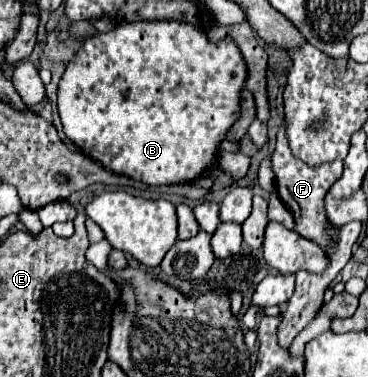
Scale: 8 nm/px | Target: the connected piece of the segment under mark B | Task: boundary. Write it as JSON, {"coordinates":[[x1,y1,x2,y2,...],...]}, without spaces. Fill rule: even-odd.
{"coordinates":[[141,21,141,23,125,23,117,25,107,33,99,33,93,37,87,37,81,49,75,53,75,57,65,67,65,73,57,87,57,111,63,123,63,131,69,141,73,141,79,151,105,169,131,177,135,181,147,183,147,185,175,185,185,181,195,181,203,177,211,167,217,165,219,145,227,137,227,131,235,125,235,121,241,115,241,91,247,81,247,65,239,51,239,47,231,41,231,37,225,37,217,43,211,43,203,29,197,29,183,21]]}

